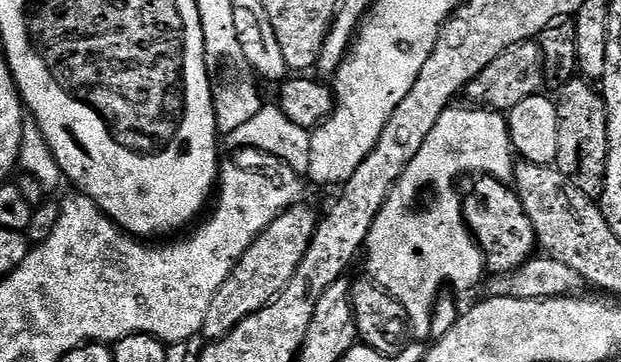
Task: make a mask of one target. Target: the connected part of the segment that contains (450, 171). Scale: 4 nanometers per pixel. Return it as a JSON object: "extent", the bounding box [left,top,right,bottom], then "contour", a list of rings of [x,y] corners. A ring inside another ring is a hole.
{"extent":[365,105,516,340],"contour":[[[452,105],[443,114],[437,124],[433,124],[433,132],[421,144],[421,150],[409,160],[405,172],[393,184],[381,212],[373,220],[373,228],[369,228],[365,258],[367,254],[366,273],[378,284],[382,290],[389,292],[405,308],[409,330],[416,339],[427,340],[432,337],[431,313],[435,307],[435,300],[444,289],[443,282],[455,282],[459,274],[467,282],[484,281],[485,259],[479,245],[471,236],[471,228],[463,216],[464,199],[459,198],[459,190],[455,187],[455,181],[462,174],[470,170],[479,170],[480,175],[495,178],[498,182],[510,183],[514,176],[516,155],[511,145],[511,134],[507,131],[506,117],[497,116],[496,111],[483,110],[483,118],[475,118],[476,111],[470,105]],[[419,190],[431,190],[435,195],[431,203],[424,210],[418,210],[415,205],[419,202]]]}

